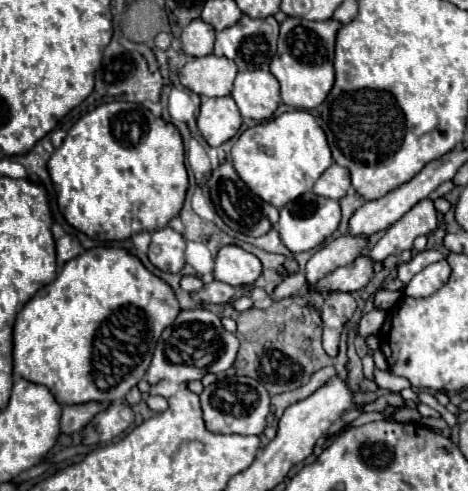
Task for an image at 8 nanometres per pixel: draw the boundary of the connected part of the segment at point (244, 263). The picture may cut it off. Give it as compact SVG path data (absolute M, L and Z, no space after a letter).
M223 246L215 256L213 276L231 286L251 286L261 274L261 262L239 246Z

